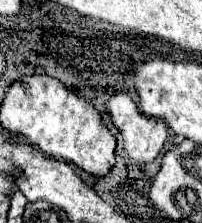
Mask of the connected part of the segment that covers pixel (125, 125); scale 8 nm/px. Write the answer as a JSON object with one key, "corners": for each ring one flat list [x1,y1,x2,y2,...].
{"corners":[[114,94,106,104,114,126,124,136,124,150,128,156,140,164,152,162,166,142,166,124,156,118,144,116,134,104,132,96]]}

